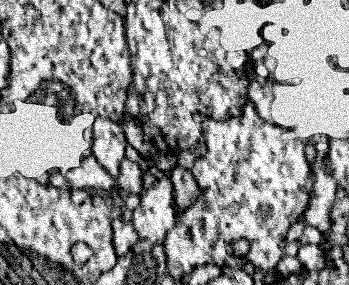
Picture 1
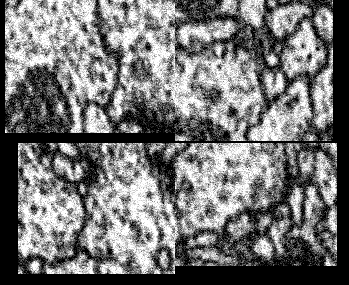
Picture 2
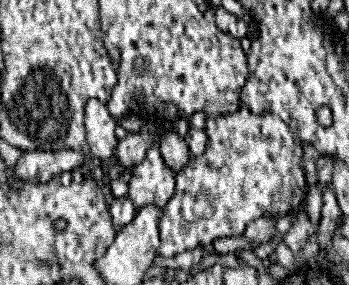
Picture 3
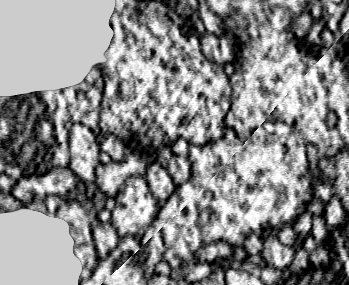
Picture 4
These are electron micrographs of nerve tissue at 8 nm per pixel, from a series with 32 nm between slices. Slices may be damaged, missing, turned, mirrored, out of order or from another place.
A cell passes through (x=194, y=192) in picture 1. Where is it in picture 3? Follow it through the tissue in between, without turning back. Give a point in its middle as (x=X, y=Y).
(x=175, y=151)

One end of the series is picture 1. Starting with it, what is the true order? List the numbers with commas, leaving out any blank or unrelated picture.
1, 4, 2, 3

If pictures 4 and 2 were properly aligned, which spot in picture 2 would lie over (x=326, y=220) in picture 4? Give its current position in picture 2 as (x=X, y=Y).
(x=304, y=211)

